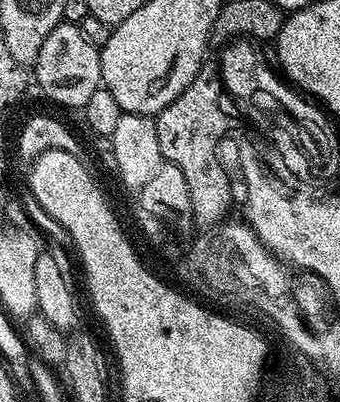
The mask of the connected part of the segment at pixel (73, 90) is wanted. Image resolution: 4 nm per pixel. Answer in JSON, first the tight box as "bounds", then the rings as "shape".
{"bounds":[33,21,103,107],"shape":[[[60,21],[59,25],[45,36],[45,44],[41,44],[41,52],[33,67],[35,78],[43,89],[43,94],[51,102],[59,106],[86,107],[89,96],[101,89],[103,73],[99,59],[100,47],[89,44],[78,24]]]}

